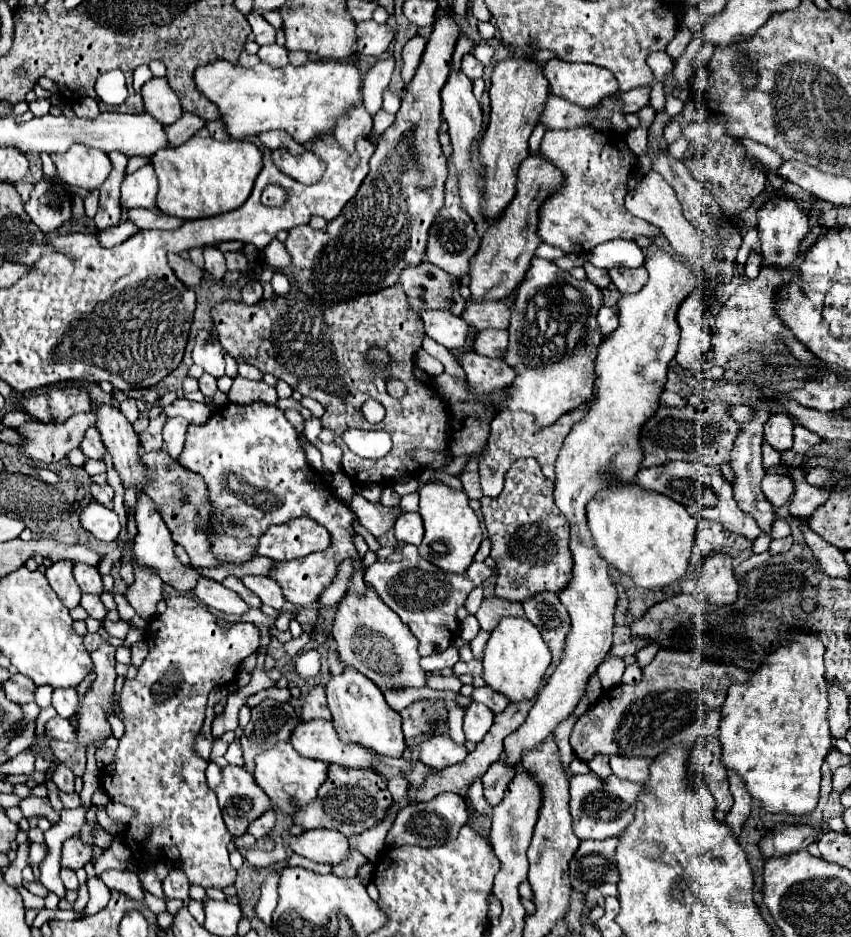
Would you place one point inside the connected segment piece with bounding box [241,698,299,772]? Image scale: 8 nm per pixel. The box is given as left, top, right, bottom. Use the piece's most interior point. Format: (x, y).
(271, 721)

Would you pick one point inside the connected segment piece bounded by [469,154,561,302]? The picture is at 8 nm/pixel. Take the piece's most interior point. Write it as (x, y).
(508, 246)

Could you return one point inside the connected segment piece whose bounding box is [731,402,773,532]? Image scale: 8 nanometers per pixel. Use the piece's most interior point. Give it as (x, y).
(746, 460)

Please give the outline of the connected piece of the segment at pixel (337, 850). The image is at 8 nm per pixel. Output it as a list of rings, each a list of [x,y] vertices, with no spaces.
[[[307,830],[301,836],[291,840],[291,848],[295,854],[301,854],[313,862],[323,864],[339,864],[349,852],[349,840],[337,830]]]

